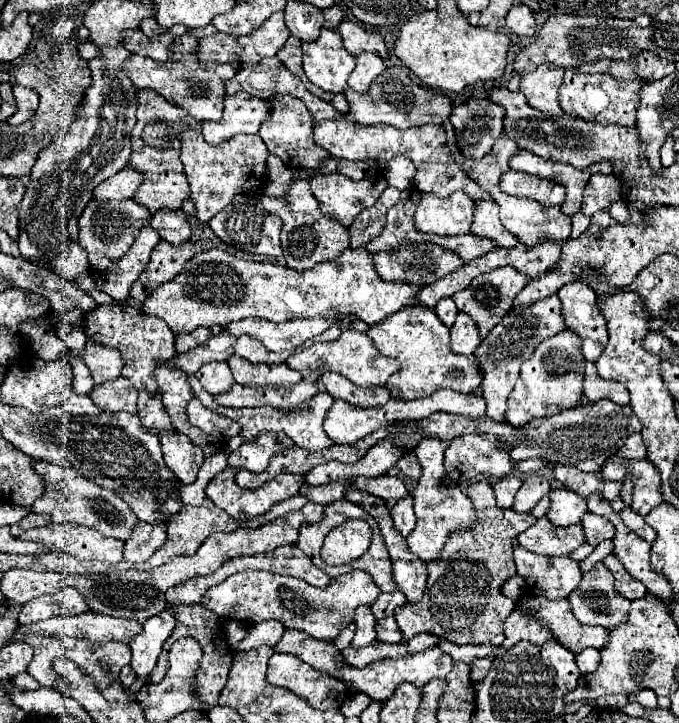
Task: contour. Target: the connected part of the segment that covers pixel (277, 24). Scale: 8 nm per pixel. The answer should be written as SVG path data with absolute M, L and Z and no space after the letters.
M284 11L274 13L268 21L264 21L264 25L260 25L256 31L252 31L250 35L244 37L236 37L236 35L224 35L224 33L216 33L212 37L204 37L200 39L198 45L198 59L208 67L212 67L214 63L234 63L238 69L246 65L254 65L264 57L272 57L276 55L276 51L284 45L284 41L290 37L290 31L284 23Z

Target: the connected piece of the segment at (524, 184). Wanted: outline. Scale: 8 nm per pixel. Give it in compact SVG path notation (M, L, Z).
M506 171L500 177L500 189L504 193L516 195L516 197L530 197L536 199L542 205L562 205L566 191L560 183L552 179L540 179L536 175L520 173L520 171Z

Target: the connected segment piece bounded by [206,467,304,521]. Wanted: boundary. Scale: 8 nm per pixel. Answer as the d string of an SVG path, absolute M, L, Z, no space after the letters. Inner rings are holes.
M226 467L220 475L216 475L208 487L206 487L206 495L208 499L212 499L214 505L218 505L220 509L224 509L228 515L232 515L234 519L238 521L244 521L244 519L252 519L252 517L258 517L258 515L264 515L274 503L278 501L284 501L292 495L298 493L298 489L304 485L304 475L292 475L292 473L284 473L284 475L276 475L276 479L264 483L262 487L254 489L254 491L246 491L246 489L240 489L234 481L236 477L236 471L232 471L230 467Z

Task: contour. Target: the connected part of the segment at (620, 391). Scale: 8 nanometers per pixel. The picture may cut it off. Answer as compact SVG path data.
M586 361L586 373L584 373L584 395L588 401L600 401L600 399L610 399L618 405L628 405L630 395L628 389L622 383L616 381L606 381L598 375L596 365L592 361Z

